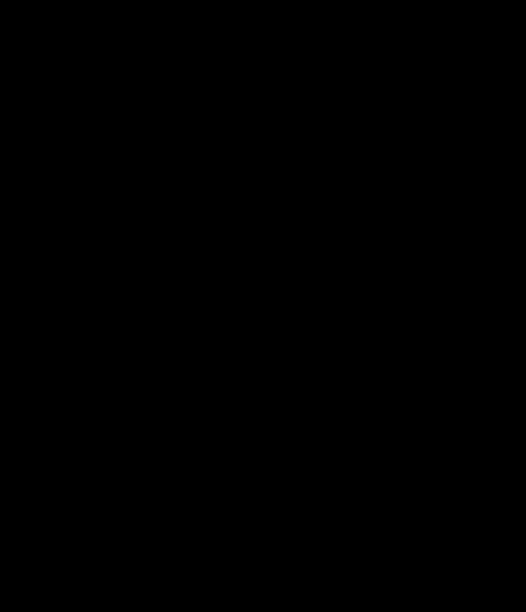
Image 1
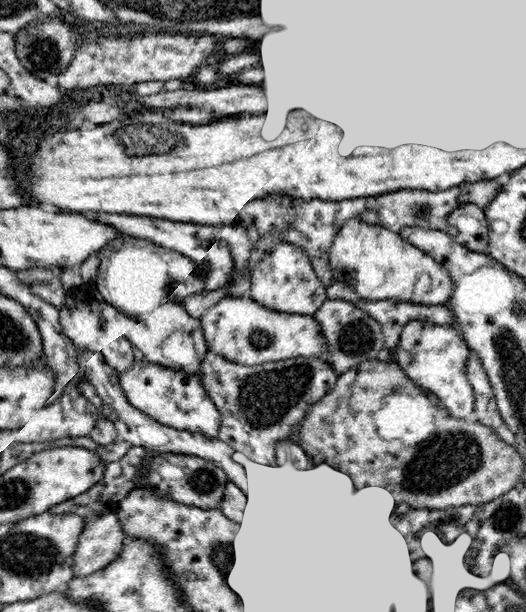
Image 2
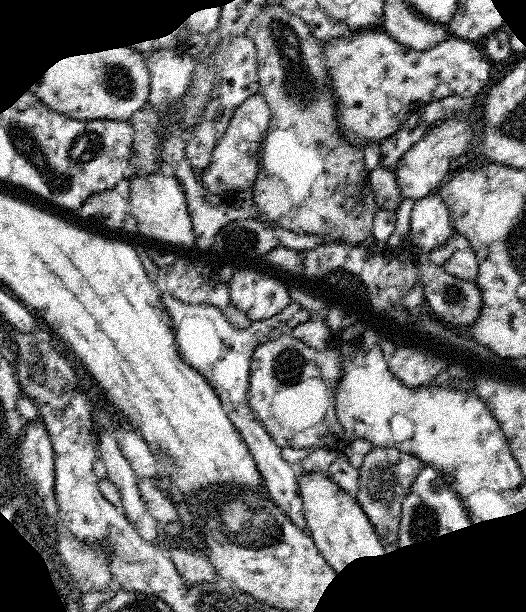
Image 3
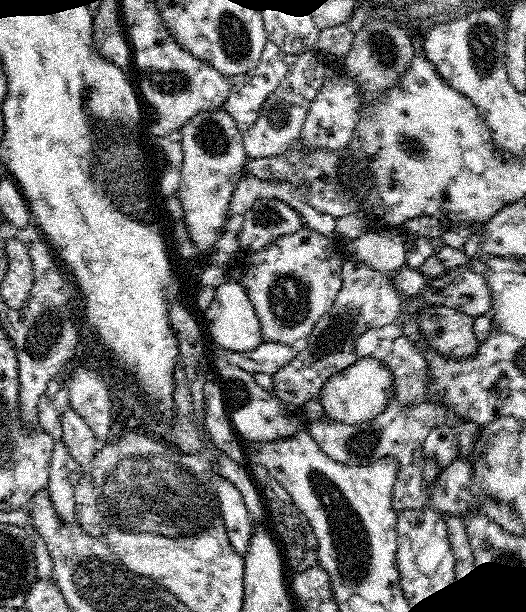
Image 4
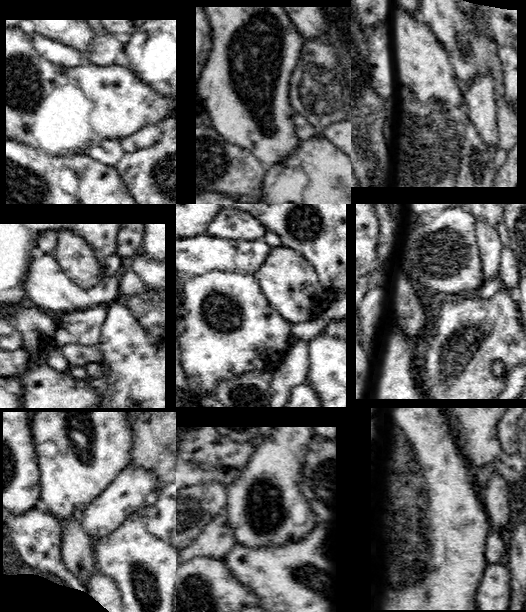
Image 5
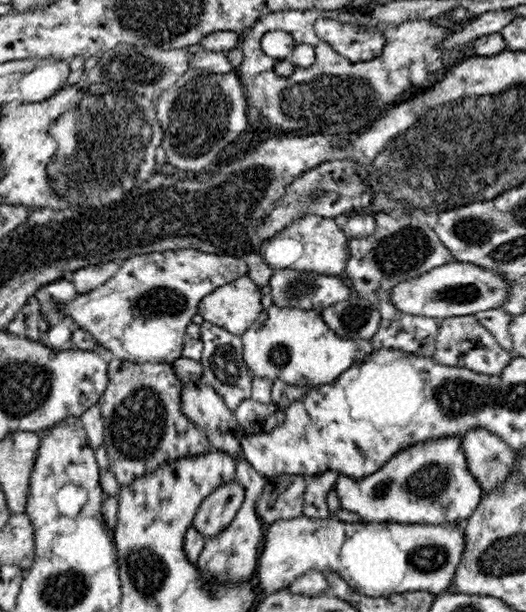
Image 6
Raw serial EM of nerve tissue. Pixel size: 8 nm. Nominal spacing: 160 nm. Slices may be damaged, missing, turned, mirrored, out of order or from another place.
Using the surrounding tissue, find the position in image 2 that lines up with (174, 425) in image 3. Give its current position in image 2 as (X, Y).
(184, 165)

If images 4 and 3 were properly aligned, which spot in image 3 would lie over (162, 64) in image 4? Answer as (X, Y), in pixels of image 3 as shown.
(69, 134)

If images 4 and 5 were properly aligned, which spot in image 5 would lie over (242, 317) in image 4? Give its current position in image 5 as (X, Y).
(281, 302)

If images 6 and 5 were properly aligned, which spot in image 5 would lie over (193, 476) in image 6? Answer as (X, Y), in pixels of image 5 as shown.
(105, 235)

